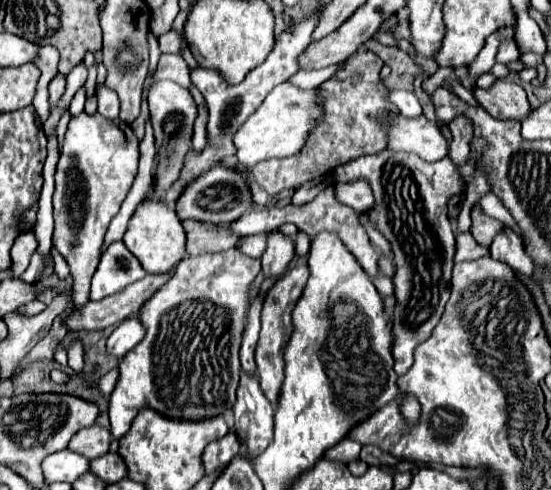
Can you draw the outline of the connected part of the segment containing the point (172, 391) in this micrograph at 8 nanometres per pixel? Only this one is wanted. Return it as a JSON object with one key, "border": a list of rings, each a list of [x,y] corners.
{"border":[[[237,249],[221,251],[215,255],[187,257],[179,263],[175,275],[143,303],[139,311],[141,323],[145,323],[145,339],[129,351],[119,363],[119,381],[109,397],[111,433],[115,439],[129,431],[129,425],[139,409],[151,407],[167,417],[175,419],[201,419],[223,413],[233,407],[235,391],[239,385],[239,345],[245,325],[245,313],[249,309],[249,285],[261,269],[259,259],[251,259]]]}

